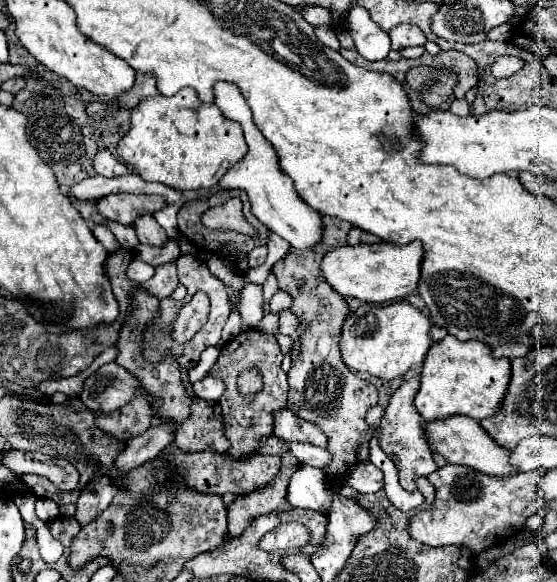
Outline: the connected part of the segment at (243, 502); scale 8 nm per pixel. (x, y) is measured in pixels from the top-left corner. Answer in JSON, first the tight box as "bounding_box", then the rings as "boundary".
{"bounding_box":[228,454,298,538],"boundary":[[[292,454],[282,456],[282,470],[278,480],[266,492],[254,492],[254,496],[238,496],[236,502],[228,508],[228,534],[230,538],[240,536],[252,520],[266,516],[270,512],[288,512],[292,506],[286,500],[290,476],[298,470],[298,460]]]}

